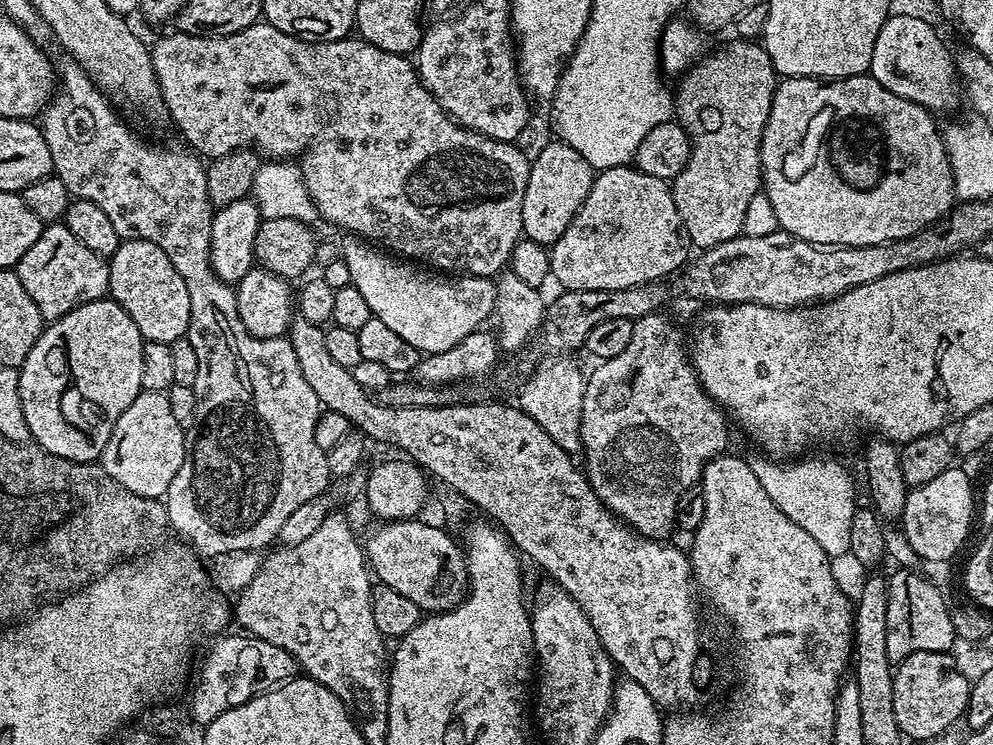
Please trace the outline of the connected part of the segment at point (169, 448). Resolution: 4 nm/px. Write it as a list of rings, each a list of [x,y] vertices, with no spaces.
[[[141,390],[138,398],[122,410],[122,418],[114,422],[114,430],[104,447],[104,453],[100,455],[99,465],[126,490],[130,490],[139,496],[149,498],[160,498],[167,493],[170,482],[174,482],[174,474],[178,474],[178,466],[182,466],[186,451],[186,429],[178,426],[174,414],[170,410],[167,392],[146,392]]]

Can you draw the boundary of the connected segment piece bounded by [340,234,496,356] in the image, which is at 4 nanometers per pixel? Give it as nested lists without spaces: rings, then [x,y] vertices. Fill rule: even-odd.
[[[355,234],[345,235],[340,240],[340,259],[346,262],[346,270],[350,270],[352,284],[361,292],[362,298],[366,298],[372,314],[386,322],[390,330],[395,330],[405,342],[410,342],[410,346],[414,346],[421,354],[433,356],[458,346],[458,342],[465,340],[471,332],[477,331],[483,325],[480,323],[487,316],[489,319],[496,311],[496,285],[487,276],[464,274],[457,278],[452,274],[433,274],[415,263],[405,262],[381,250],[375,243]]]

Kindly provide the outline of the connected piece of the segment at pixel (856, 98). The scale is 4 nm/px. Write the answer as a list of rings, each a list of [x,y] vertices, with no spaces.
[[[875,75],[851,76],[845,80],[815,80],[805,76],[785,76],[777,83],[774,102],[770,106],[770,118],[762,134],[760,161],[762,162],[762,191],[770,198],[774,214],[778,214],[781,229],[792,236],[802,238],[811,244],[831,244],[832,246],[874,246],[895,240],[905,240],[925,228],[935,225],[935,220],[943,221],[957,203],[954,174],[950,158],[944,149],[941,129],[936,129],[933,113],[920,104],[910,102],[882,86]]]

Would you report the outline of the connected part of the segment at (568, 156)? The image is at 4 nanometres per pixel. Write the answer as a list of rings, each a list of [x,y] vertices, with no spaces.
[[[553,142],[548,144],[536,160],[531,161],[530,178],[526,182],[526,190],[522,198],[522,226],[524,236],[539,244],[550,246],[566,234],[566,226],[578,214],[582,202],[586,202],[586,194],[590,194],[590,186],[594,179],[594,169],[569,144]]]

